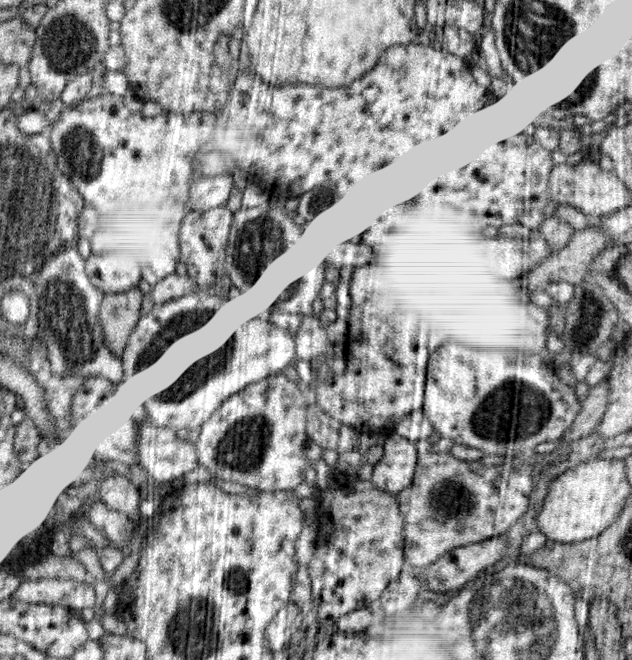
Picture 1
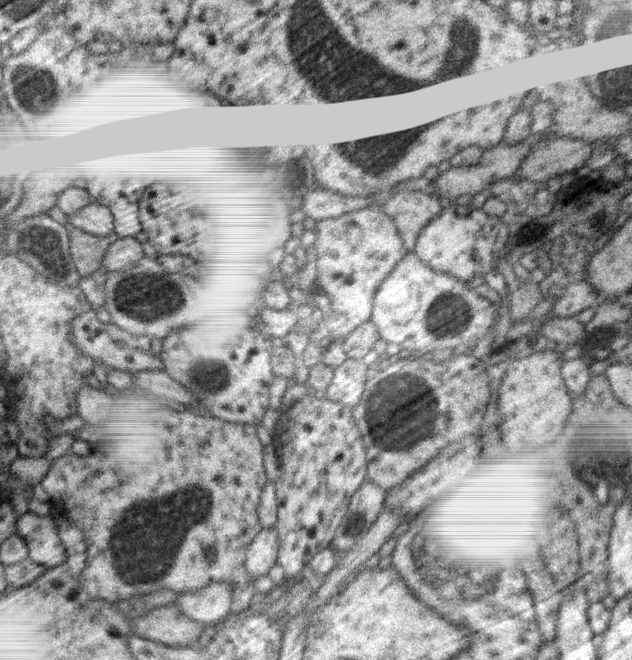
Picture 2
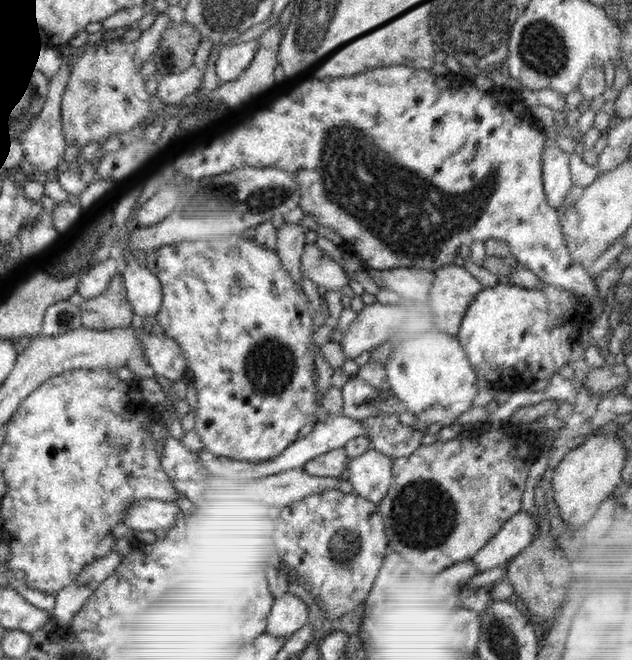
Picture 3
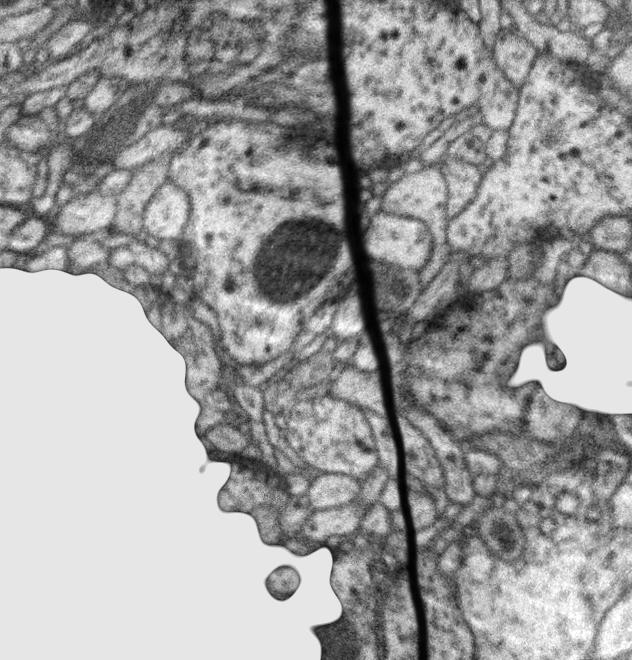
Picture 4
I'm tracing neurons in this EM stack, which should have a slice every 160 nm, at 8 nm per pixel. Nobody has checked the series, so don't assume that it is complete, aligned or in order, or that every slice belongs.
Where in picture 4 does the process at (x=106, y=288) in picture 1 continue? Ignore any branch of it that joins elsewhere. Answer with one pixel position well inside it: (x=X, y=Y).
(x=167, y=214)

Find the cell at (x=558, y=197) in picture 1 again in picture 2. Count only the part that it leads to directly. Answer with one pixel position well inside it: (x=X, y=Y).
(x=578, y=116)

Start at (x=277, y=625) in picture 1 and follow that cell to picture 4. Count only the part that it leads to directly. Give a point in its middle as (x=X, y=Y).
(x=330, y=490)

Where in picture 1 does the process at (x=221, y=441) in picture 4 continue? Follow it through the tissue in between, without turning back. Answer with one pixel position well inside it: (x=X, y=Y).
(x=118, y=493)

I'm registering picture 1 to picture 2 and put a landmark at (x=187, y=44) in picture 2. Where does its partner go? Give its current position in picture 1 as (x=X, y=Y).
(x=216, y=114)

